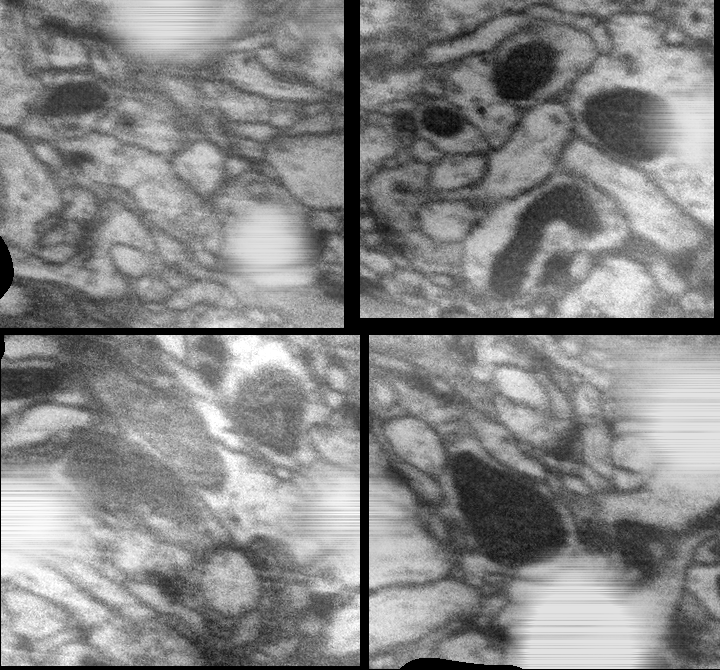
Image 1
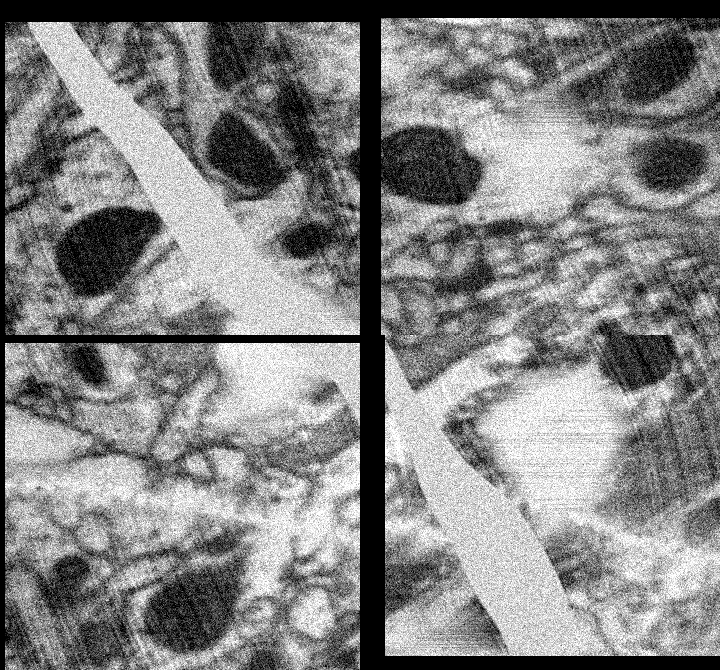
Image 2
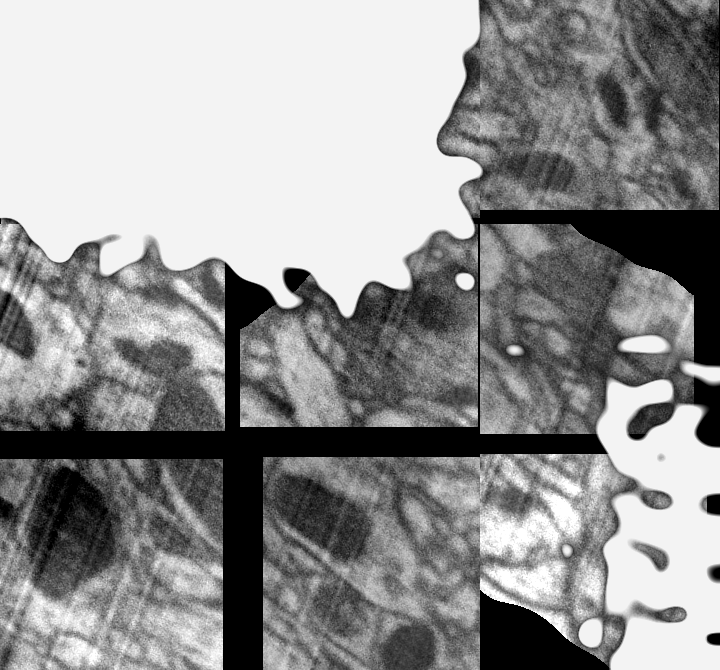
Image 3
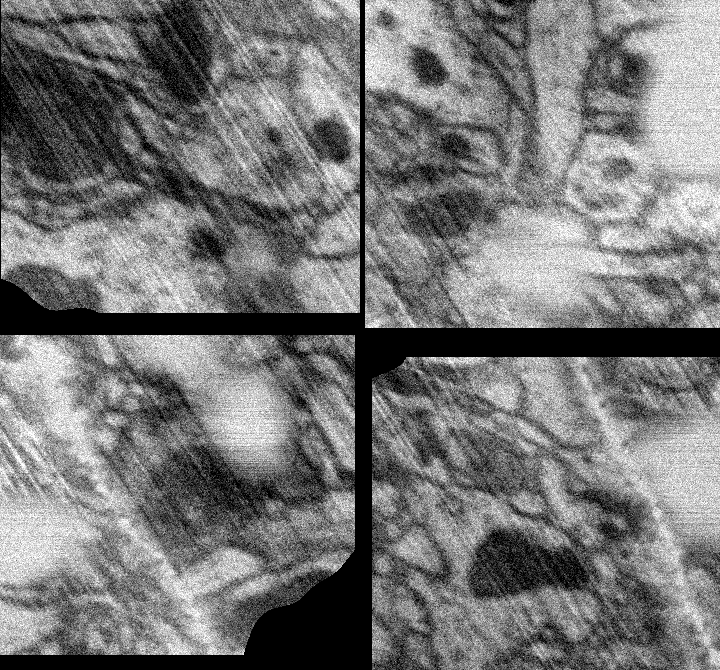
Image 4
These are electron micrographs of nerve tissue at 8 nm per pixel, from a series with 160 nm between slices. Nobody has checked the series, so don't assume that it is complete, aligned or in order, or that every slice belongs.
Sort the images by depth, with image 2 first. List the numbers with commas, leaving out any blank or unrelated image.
2, 1, 3, 4

